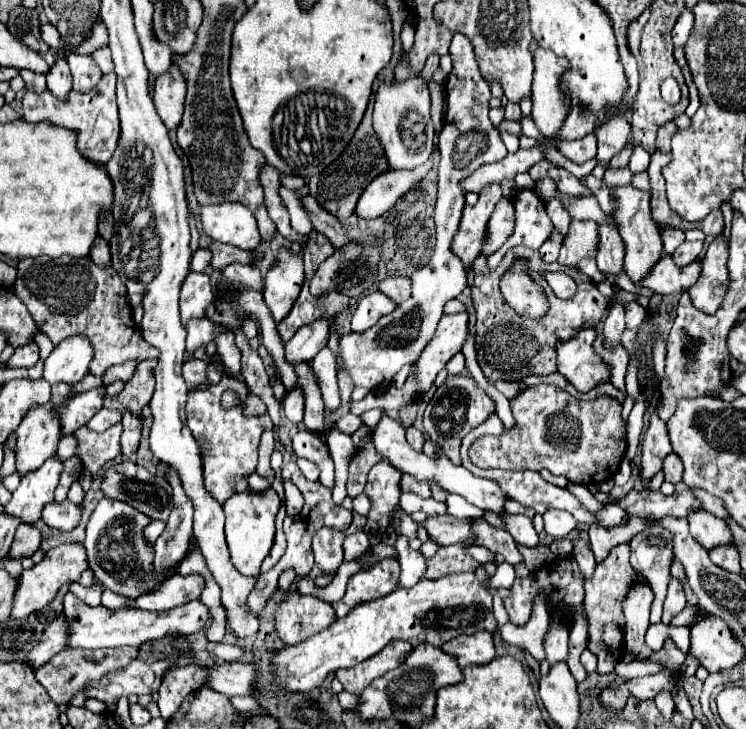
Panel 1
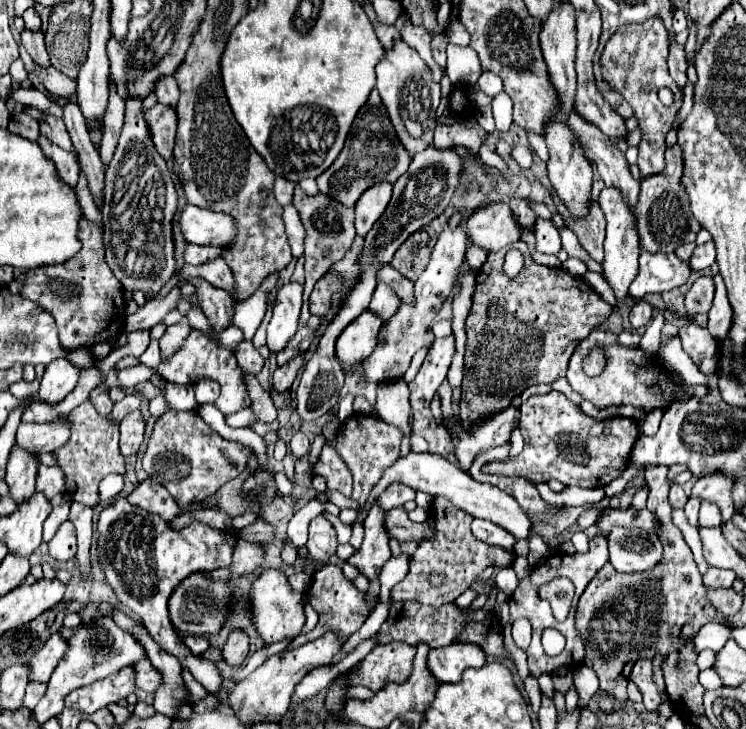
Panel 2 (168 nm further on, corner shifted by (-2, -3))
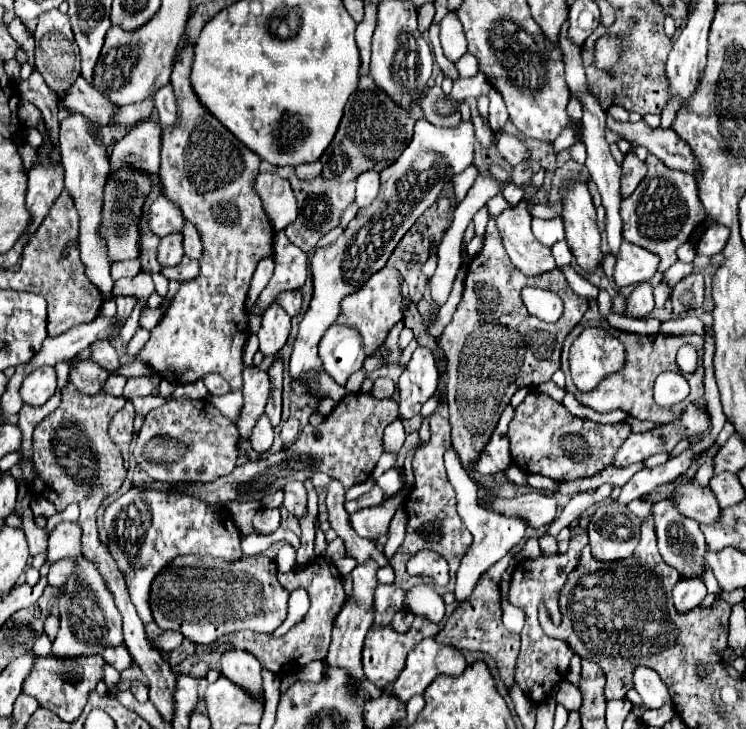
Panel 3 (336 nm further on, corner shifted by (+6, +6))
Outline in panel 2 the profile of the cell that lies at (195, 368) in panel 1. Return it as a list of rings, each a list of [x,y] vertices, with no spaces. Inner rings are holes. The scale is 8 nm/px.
[[[200,379],[200,383],[194,383],[194,393],[198,403],[214,403],[220,395],[220,385],[212,379]]]

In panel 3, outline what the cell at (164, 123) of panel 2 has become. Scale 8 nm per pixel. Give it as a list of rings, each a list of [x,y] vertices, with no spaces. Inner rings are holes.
[[[146,120],[138,124],[126,138],[122,138],[112,154],[110,168],[116,172],[120,166],[132,166],[134,170],[144,170],[146,174],[156,174],[160,168],[160,124]]]

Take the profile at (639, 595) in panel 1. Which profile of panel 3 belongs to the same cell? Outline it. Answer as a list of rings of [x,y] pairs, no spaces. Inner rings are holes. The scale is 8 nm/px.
[[[646,666],[636,668],[634,688],[640,692],[646,708],[662,708],[666,704],[672,704],[672,698],[668,694],[668,686],[660,680],[660,676],[656,672],[652,672]]]

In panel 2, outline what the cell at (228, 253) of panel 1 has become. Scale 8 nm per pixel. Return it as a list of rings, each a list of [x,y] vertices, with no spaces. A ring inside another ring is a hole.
[[[188,245],[186,247],[186,253],[184,253],[184,259],[186,263],[190,265],[204,265],[212,259],[218,259],[218,257],[224,257],[224,247],[204,247],[204,245]]]

